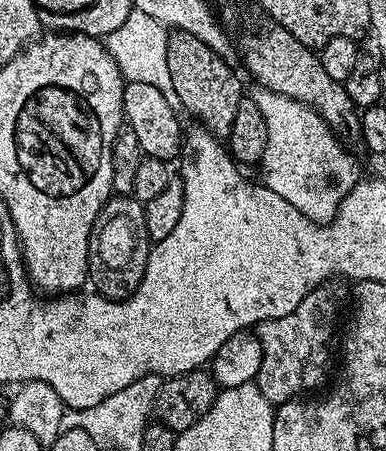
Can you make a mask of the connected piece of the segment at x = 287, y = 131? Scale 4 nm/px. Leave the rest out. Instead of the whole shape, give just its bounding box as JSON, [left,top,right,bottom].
[253,86,358,224]

